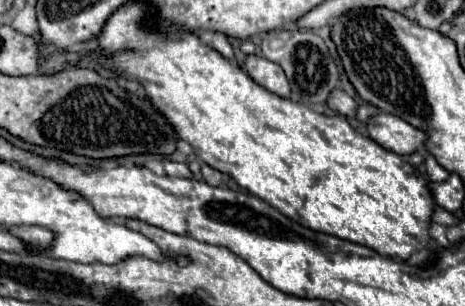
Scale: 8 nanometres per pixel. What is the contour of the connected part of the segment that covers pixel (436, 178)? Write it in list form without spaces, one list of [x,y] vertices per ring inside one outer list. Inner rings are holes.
[[[427,156],[425,168],[427,168],[431,182],[445,182],[445,178],[449,178],[449,172],[445,168],[441,168],[433,156]]]

